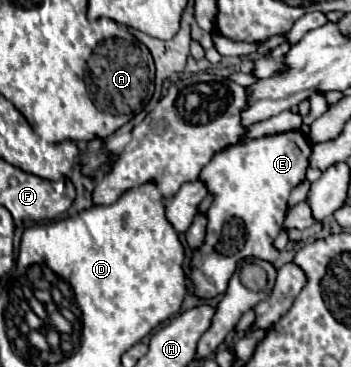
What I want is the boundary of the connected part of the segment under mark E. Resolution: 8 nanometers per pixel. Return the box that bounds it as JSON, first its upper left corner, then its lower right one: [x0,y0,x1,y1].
[191,130,309,298]

